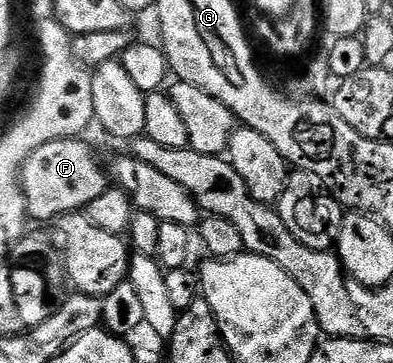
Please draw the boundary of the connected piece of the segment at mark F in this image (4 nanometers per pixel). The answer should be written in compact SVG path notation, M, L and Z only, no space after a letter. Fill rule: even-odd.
M81 137L51 140L27 157L21 167L20 182L30 220L56 221L63 215L84 212L86 205L111 186L106 168L101 168L96 153L84 141Z

